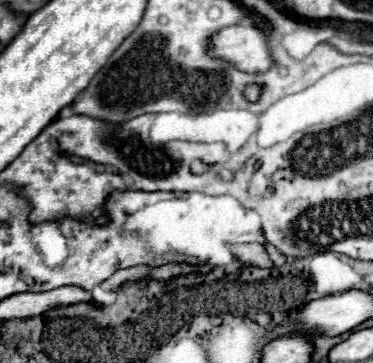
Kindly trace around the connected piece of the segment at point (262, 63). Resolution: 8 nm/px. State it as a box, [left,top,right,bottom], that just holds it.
[208,17,272,72]

